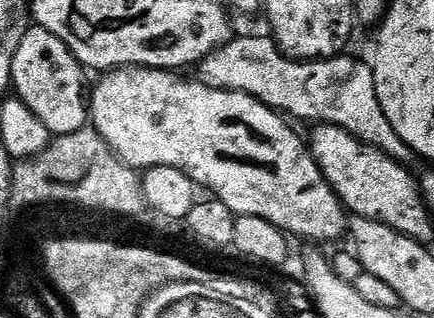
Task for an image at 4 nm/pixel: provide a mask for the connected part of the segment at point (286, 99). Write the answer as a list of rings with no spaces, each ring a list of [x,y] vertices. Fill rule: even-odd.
[[[270,36],[238,37],[216,49],[202,62],[201,80],[206,85],[247,93],[288,118],[300,117],[310,123],[340,125],[358,141],[388,153],[400,163],[416,160],[415,152],[393,131],[393,123],[389,123],[377,99],[375,70],[368,62],[366,65],[363,61],[354,61],[348,55],[322,61],[296,61],[287,56]]]

